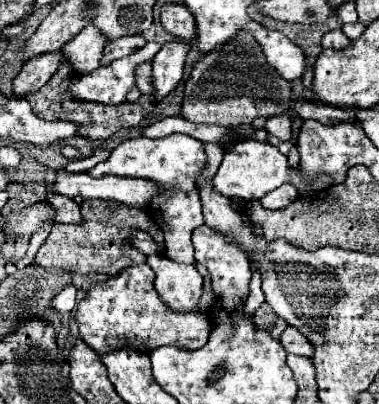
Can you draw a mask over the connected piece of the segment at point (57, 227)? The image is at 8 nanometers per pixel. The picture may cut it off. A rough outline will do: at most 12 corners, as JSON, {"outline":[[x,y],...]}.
{"outline":[[84,200],[84,224],[54,224],[36,264],[114,276],[146,256],[132,230],[164,234],[146,210]]}

